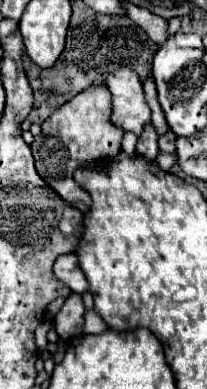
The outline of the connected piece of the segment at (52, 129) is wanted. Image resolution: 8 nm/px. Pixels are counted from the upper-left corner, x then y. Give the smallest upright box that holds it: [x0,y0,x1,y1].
[32,85,124,211]

